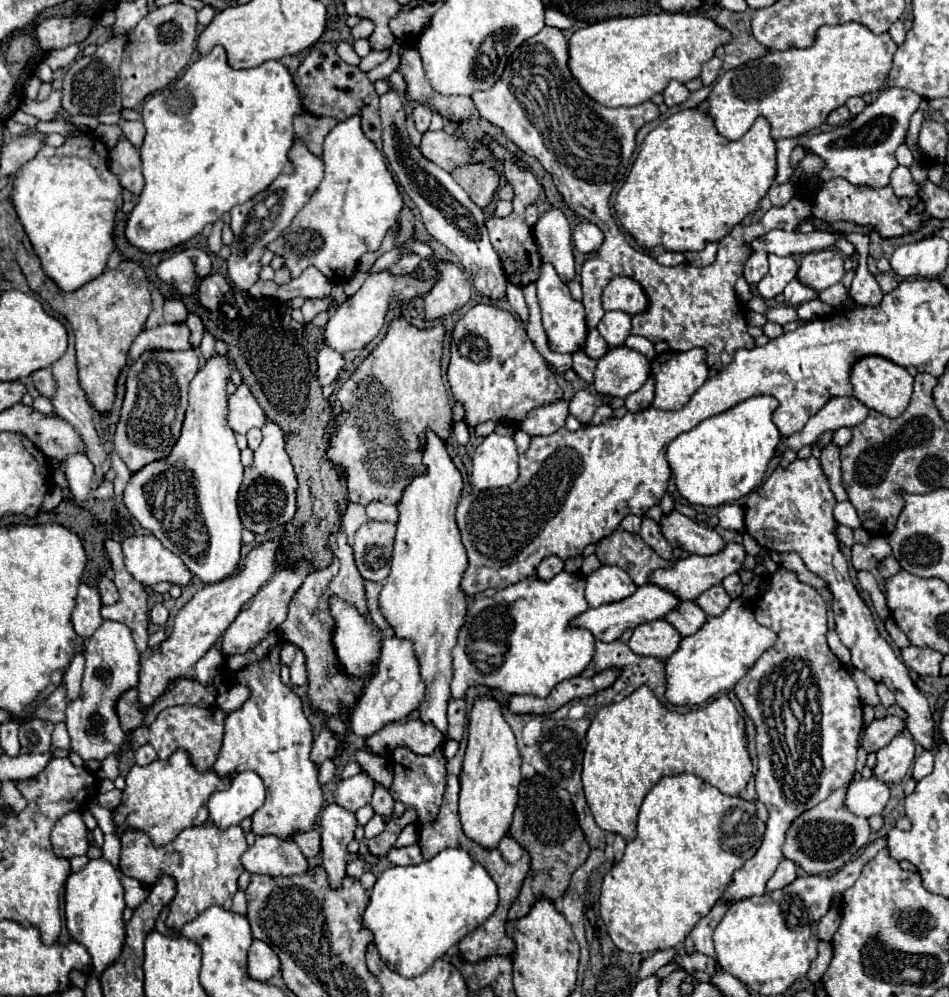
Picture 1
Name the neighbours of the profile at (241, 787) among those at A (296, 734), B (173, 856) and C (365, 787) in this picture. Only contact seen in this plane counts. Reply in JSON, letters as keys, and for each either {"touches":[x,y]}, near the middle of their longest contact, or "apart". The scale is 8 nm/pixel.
{"A":{"touches":[262,783]},"B":{"touches":[220,829]},"C":"apart"}

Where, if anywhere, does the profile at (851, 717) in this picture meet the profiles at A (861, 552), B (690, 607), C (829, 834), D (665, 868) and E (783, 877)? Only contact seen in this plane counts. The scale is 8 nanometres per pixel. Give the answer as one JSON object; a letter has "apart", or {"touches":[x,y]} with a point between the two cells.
{"A":"apart","B":"apart","C":{"touches":[801,813]},"D":{"touches":[746,860]},"E":{"touches":[772,875]}}

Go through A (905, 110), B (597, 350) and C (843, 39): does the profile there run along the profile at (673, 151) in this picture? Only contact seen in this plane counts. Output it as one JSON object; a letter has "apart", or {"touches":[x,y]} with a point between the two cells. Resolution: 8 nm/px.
{"A":{"touches":[775,161]},"B":"apart","C":{"touches":[745,133]}}

